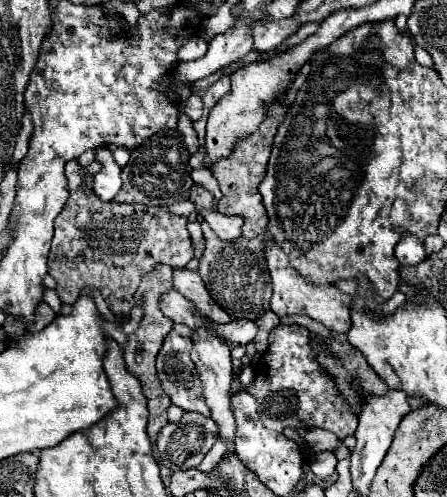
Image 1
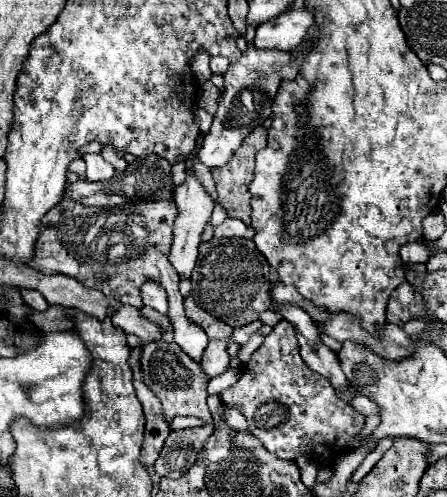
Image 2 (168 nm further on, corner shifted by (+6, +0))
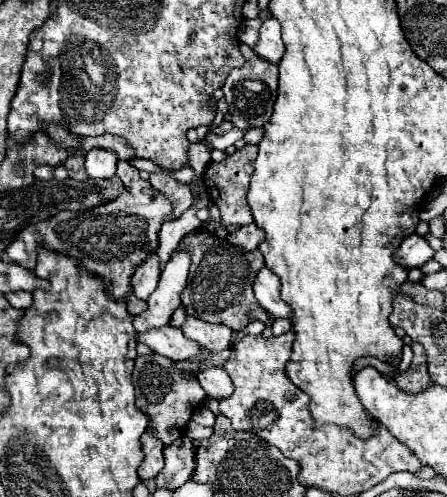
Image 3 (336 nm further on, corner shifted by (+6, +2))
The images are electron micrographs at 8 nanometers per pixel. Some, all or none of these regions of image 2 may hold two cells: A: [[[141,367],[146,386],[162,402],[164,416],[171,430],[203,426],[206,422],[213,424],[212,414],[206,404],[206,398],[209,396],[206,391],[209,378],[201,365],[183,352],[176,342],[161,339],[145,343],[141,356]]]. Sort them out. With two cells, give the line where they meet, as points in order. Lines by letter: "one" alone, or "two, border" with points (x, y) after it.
A: two, border (168, 422), (176, 415), (191, 415), (201, 418), (205, 422)

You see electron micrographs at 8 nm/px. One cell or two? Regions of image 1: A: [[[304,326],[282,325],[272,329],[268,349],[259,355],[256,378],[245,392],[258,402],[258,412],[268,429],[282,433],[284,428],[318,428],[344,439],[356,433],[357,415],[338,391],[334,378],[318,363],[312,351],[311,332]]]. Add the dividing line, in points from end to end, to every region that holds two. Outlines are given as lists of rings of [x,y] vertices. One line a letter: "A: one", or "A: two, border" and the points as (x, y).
A: one

